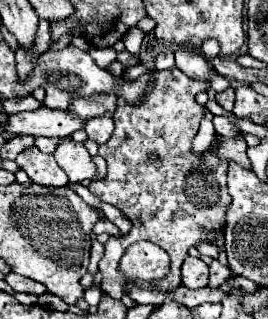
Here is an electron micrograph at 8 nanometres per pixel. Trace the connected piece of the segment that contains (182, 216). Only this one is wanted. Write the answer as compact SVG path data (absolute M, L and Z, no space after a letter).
M169 68L149 72L149 84L141 102L129 104L125 98L117 98L117 110L113 114L115 132L99 146L99 154L107 162L107 176L89 186L101 202L117 206L133 224L127 236L111 237L105 243L105 254L99 262L99 272L103 276L101 286L111 298L121 298L123 284L127 284L119 274L119 262L129 244L139 240L161 242L159 246L169 254L171 266L167 276L155 282L155 288L177 288L181 284L181 264L189 248L199 242L209 242L203 228L217 232L225 226L225 212L231 204L227 192L229 164L215 152L223 140L213 138L203 154L195 154L191 144L193 132L197 134L199 122L207 112L205 106L195 100L195 94L207 88L207 82L187 78L179 68Z

